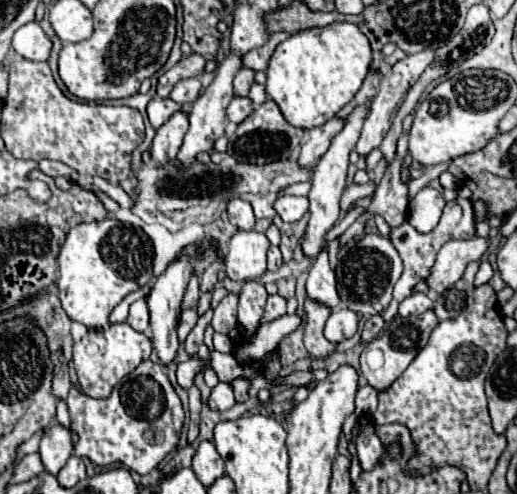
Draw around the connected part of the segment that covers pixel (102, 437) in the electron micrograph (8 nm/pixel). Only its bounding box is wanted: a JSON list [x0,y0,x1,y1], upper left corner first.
[66,359,184,475]

